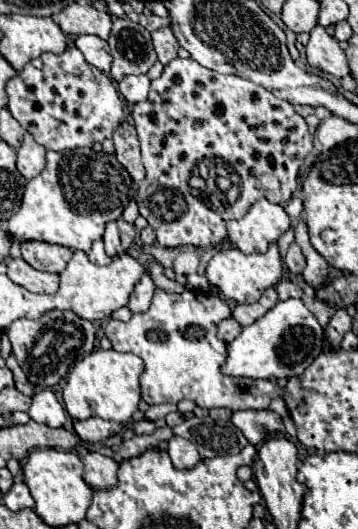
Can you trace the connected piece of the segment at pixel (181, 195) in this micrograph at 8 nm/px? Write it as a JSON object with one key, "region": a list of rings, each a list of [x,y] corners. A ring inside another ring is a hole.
{"region":[[[177,57],[177,59],[173,59],[169,65],[165,65],[161,77],[155,79],[155,81],[151,81],[149,99],[147,99],[147,101],[141,101],[141,103],[135,103],[131,115],[133,115],[133,121],[135,121],[137,137],[139,137],[139,143],[141,143],[143,165],[145,165],[145,171],[147,171],[145,179],[143,179],[141,185],[139,185],[139,191],[137,191],[137,205],[139,205],[139,213],[141,213],[141,215],[149,221],[149,225],[155,229],[155,233],[157,233],[157,243],[159,243],[161,247],[195,245],[195,247],[205,249],[205,247],[211,247],[211,245],[221,243],[221,241],[227,237],[227,229],[225,229],[227,221],[231,221],[231,219],[241,219],[241,217],[251,209],[251,205],[253,205],[255,201],[261,199],[263,191],[257,189],[257,181],[259,181],[259,177],[261,177],[263,173],[273,173],[273,175],[277,175],[277,177],[281,179],[281,185],[283,185],[283,187],[281,187],[281,193],[283,193],[285,201],[289,201],[289,197],[291,197],[293,191],[297,189],[297,179],[295,179],[295,175],[299,175],[299,167],[301,167],[305,155],[313,149],[313,135],[309,133],[305,119],[293,109],[293,105],[291,105],[289,101],[277,99],[277,97],[275,97],[273,93],[269,93],[265,87],[251,83],[249,79],[243,79],[243,77],[237,77],[237,75],[221,75],[221,73],[217,73],[217,71],[211,71],[211,69],[199,65],[199,63],[193,61],[193,59],[179,59],[179,57]],[[209,157],[219,157],[219,159],[227,161],[227,163],[241,175],[241,195],[239,195],[237,203],[235,203],[235,205],[225,205],[221,211],[219,211],[219,209],[209,209],[209,203],[211,203],[211,201],[209,201],[209,195],[205,197],[205,189],[201,191],[201,189],[199,189],[199,181],[193,181],[193,171],[195,171],[197,163],[199,163],[201,159],[209,159]]]}

